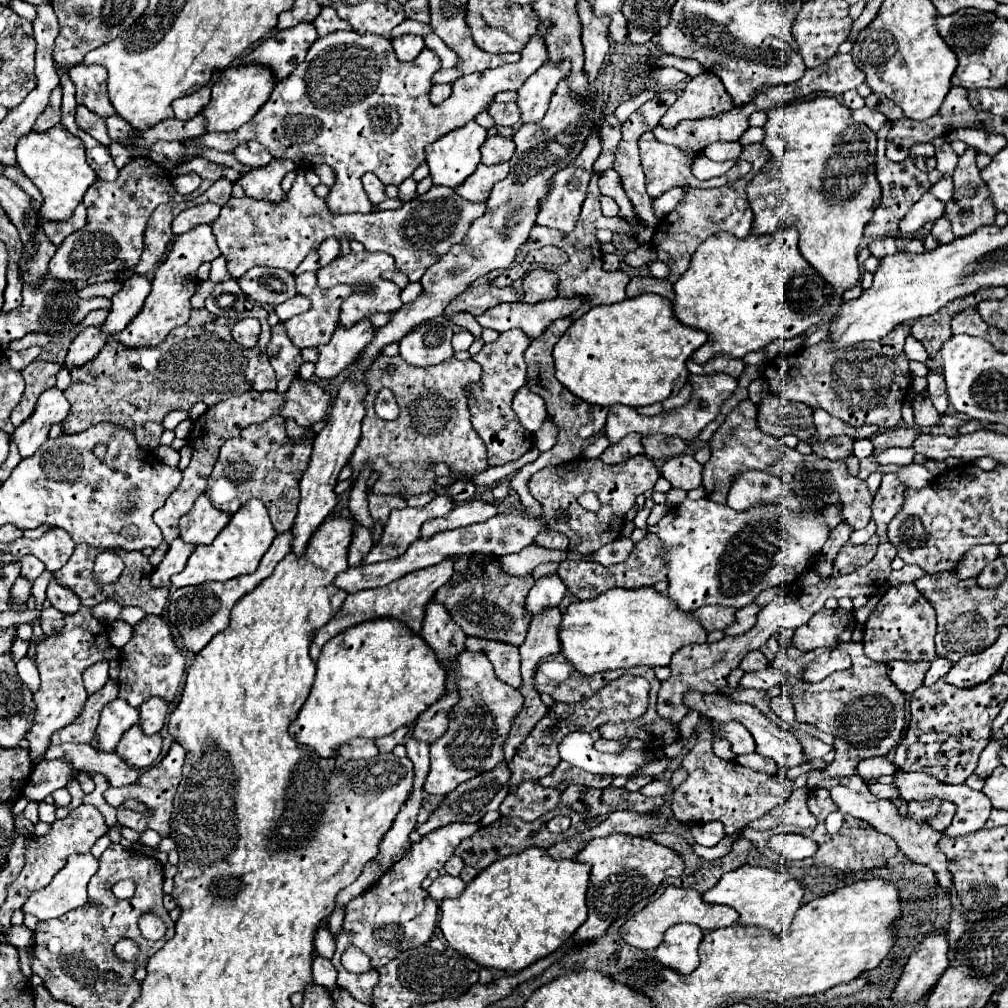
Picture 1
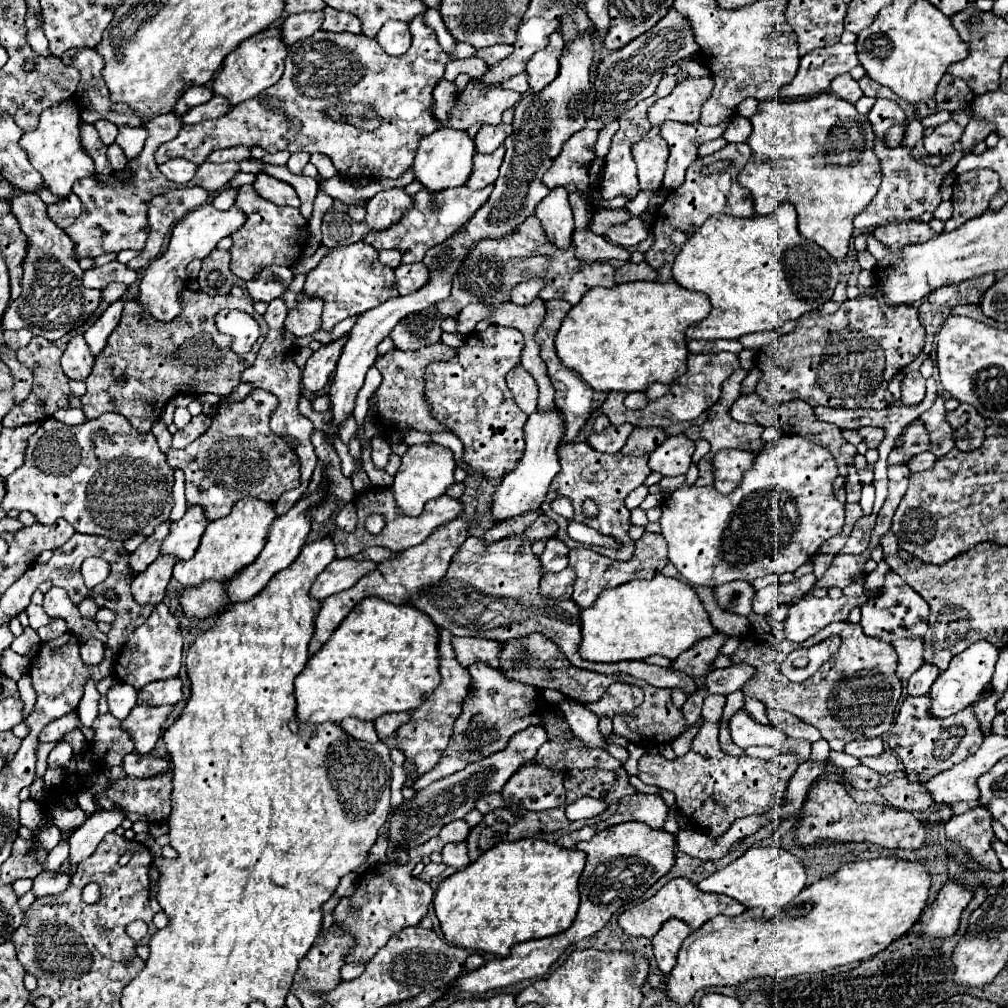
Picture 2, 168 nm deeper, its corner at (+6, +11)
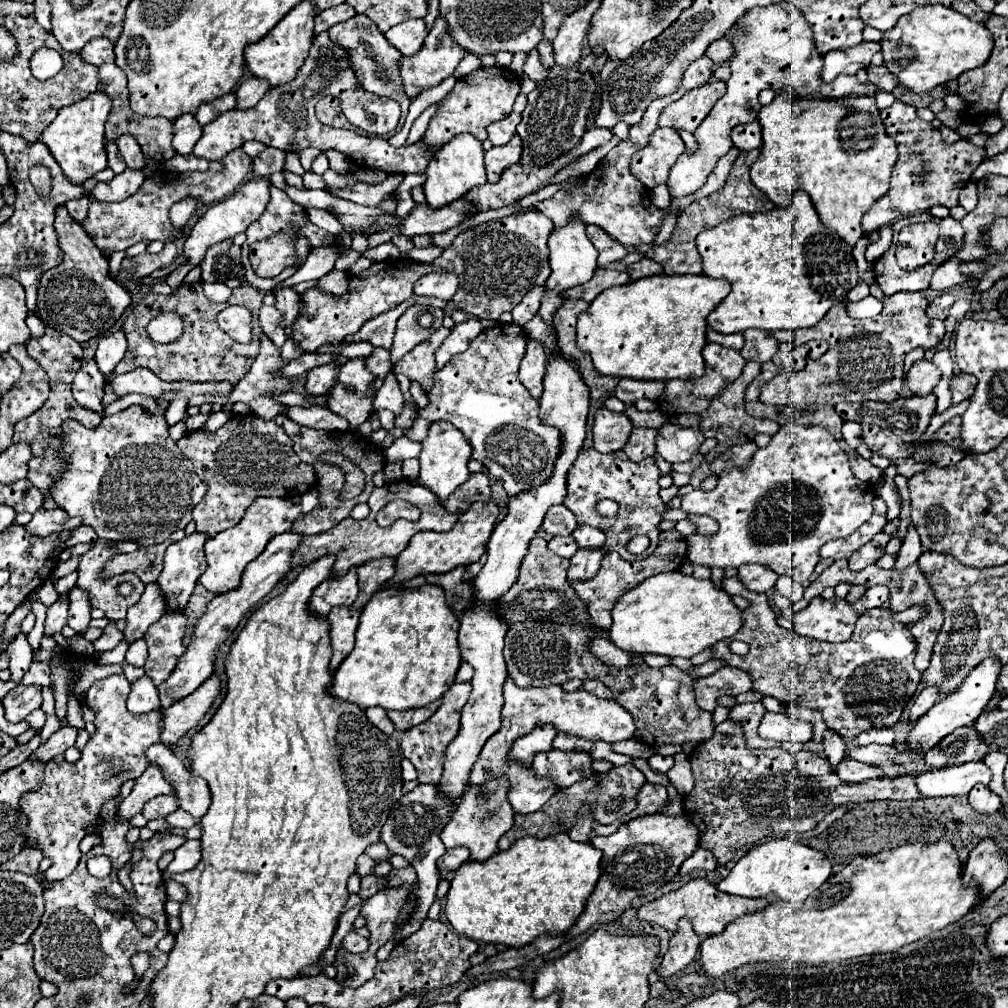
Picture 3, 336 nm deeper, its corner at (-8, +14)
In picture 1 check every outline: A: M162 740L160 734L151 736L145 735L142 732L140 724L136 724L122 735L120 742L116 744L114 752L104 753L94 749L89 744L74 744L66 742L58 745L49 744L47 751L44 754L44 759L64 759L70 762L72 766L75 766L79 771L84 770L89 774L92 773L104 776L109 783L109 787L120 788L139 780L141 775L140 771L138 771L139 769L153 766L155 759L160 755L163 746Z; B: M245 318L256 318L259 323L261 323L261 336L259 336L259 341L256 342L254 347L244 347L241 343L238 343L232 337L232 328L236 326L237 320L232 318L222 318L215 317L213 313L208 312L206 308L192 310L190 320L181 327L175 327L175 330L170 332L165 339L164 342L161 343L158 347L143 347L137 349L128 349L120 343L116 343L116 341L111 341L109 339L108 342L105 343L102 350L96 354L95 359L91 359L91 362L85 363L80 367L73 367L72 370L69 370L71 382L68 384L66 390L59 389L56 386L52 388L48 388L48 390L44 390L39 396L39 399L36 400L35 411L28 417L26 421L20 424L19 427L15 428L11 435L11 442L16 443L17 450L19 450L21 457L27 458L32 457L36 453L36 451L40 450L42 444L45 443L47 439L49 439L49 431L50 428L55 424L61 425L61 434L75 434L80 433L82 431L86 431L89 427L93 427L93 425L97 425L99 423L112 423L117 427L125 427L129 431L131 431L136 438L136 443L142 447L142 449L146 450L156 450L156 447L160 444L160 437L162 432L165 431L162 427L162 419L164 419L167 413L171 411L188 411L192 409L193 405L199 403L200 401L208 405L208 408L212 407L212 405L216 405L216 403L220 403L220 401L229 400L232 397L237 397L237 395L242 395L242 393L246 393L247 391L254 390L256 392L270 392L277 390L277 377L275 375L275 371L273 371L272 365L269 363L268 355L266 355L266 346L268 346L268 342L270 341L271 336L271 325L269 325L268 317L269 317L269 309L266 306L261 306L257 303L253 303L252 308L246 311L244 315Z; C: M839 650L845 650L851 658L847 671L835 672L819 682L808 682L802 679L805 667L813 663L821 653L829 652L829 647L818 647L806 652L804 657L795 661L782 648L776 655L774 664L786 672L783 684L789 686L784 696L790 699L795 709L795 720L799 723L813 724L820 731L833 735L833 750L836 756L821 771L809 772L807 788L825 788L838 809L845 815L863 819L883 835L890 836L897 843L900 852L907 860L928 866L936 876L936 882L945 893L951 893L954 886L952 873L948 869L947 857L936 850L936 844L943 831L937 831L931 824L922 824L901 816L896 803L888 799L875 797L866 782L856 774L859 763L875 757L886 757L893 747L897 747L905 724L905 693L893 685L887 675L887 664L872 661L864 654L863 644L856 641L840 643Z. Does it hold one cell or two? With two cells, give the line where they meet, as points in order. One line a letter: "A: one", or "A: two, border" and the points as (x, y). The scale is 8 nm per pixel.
A: two, border (113, 752), (125, 761), (137, 770)
B: two, border (64, 390), (63, 394), (70, 405), (67, 414), (58, 423)
C: two, border (821, 772), (831, 777), (855, 774)

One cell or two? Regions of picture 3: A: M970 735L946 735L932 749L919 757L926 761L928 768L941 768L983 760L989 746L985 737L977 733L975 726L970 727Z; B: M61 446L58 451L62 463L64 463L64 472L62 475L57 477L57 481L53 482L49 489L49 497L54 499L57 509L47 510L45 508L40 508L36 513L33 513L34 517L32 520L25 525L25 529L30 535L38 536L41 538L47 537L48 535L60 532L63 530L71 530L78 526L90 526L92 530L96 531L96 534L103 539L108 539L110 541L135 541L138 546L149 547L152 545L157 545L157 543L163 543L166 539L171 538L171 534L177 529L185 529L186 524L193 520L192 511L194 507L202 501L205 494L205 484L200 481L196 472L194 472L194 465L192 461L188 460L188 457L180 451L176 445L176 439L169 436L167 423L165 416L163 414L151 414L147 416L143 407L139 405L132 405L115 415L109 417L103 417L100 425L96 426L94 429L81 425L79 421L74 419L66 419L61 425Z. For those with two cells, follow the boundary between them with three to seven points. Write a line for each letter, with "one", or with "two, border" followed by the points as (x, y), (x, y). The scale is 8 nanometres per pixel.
A: one
B: two, border (58, 508), (61, 508), (69, 516), (76, 517), (81, 525)

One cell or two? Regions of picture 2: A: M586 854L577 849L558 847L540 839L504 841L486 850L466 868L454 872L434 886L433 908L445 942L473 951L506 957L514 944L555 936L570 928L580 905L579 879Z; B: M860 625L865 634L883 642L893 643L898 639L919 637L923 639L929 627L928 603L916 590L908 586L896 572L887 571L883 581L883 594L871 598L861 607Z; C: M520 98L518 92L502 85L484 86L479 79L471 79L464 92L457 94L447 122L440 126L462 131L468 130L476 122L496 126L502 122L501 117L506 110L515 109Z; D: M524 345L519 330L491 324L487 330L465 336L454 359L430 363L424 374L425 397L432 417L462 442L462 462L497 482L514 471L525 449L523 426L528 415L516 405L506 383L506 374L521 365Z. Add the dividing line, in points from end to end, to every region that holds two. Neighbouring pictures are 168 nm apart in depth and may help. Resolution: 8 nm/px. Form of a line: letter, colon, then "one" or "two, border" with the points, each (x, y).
A: one
B: one
C: one
D: one

